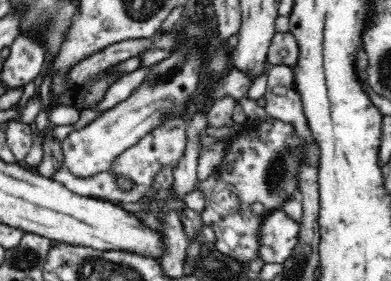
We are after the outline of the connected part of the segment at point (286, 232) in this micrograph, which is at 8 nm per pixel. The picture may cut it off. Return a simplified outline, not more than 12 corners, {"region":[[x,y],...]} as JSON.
{"region":[[282,208],[261,220],[258,256],[284,264],[299,223]]}

